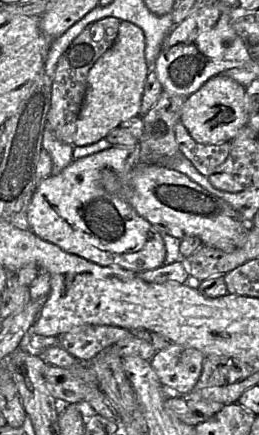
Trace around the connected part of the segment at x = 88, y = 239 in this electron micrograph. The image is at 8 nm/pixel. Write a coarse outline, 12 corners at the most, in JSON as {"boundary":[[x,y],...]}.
{"boundary":[[140,146],[74,159],[36,186],[30,230],[136,273],[165,264],[161,232],[102,185]]}

